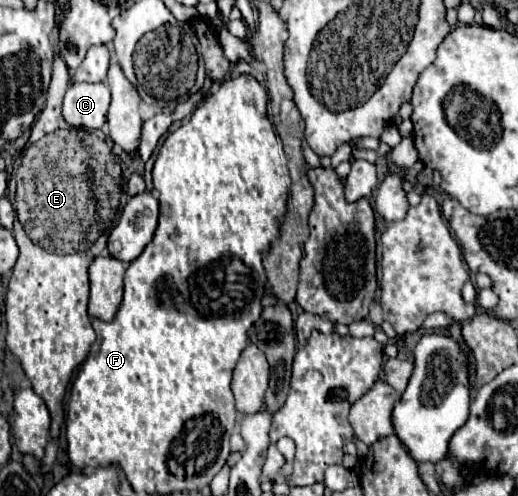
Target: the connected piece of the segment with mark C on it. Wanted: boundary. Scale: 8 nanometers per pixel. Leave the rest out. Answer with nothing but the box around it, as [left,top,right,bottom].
[62,83,110,129]

